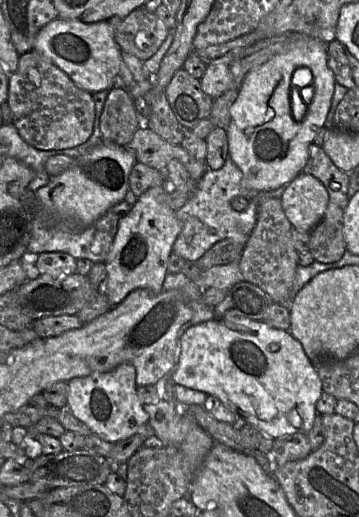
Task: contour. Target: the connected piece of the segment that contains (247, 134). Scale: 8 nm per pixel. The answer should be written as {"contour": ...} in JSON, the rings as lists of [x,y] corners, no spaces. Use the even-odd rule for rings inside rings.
{"contour":[[[298,36],[290,49],[274,55],[246,74],[238,97],[230,107],[231,121],[227,128],[229,157],[241,169],[244,187],[259,193],[268,192],[286,186],[299,174],[304,173],[303,169],[309,158],[309,146],[314,143],[318,132],[326,125],[335,84],[334,73],[328,65],[326,43],[310,36]],[[302,67],[309,68],[313,74],[314,94],[311,101],[308,97],[310,94],[307,96],[303,94],[308,101],[298,99],[301,107],[297,107],[295,103],[295,107],[292,108],[292,78],[295,70]]]}

